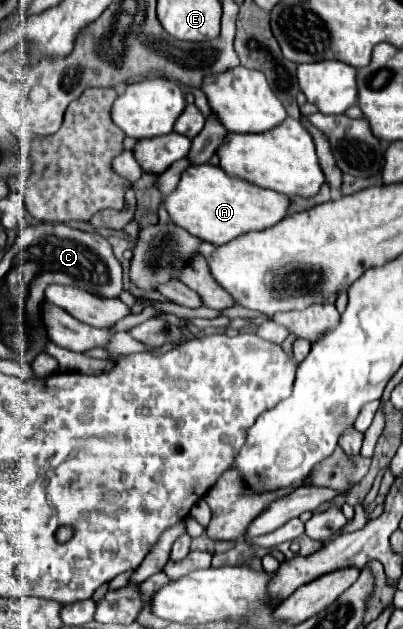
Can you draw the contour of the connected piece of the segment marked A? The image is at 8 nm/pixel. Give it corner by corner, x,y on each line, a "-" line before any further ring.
198,164
186,168
180,176
176,190
162,198
162,206
166,208
172,224
214,246
228,244
240,234
274,226
284,218
288,204
290,202
284,194
260,188
234,176
230,178
220,166
212,164

